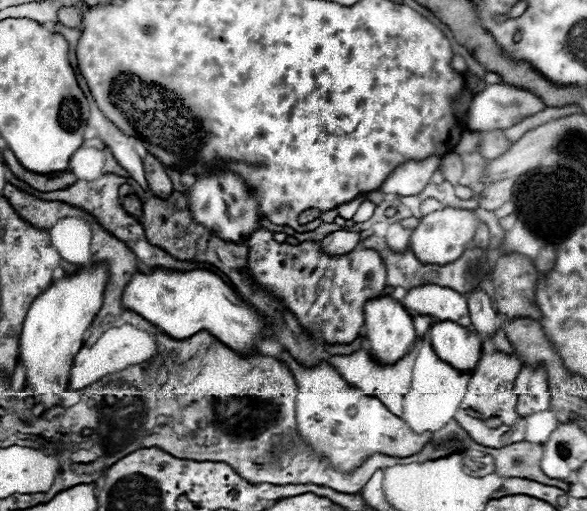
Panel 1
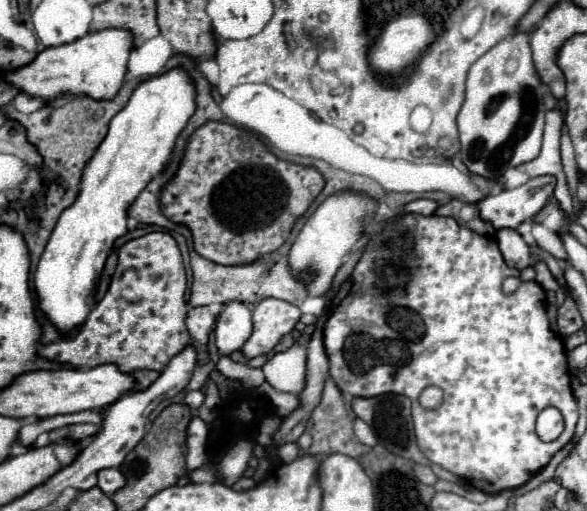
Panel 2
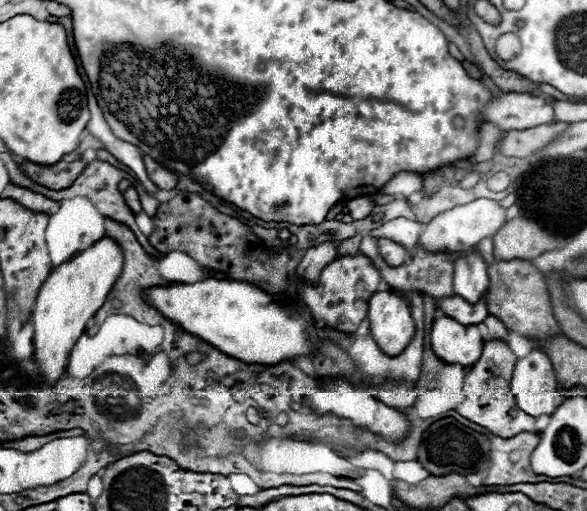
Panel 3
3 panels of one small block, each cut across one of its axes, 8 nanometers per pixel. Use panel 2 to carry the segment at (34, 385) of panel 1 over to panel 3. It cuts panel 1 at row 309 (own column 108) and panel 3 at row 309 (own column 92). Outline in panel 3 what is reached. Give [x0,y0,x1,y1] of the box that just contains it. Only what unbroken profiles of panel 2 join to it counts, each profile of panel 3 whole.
[32,238,122,386]

